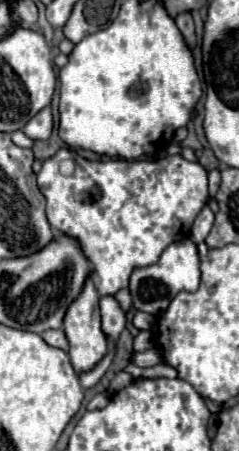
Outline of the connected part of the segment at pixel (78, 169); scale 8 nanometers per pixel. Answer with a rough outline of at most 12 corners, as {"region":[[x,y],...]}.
{"region":[[170,155],[44,159],[54,233],[100,297],[190,235],[206,169]]}

